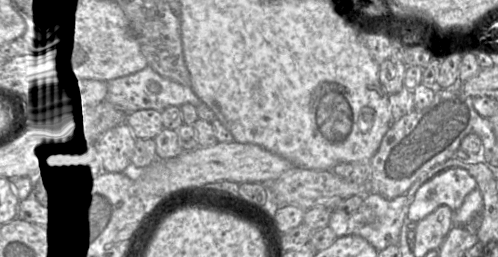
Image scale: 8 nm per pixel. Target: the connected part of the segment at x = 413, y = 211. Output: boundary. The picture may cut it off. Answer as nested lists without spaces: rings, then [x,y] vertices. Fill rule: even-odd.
[[[462,168],[446,169],[417,190],[408,209],[407,220],[411,223],[417,223],[443,205],[456,211],[462,205],[465,197],[475,189],[477,189],[477,182],[467,170]]]

